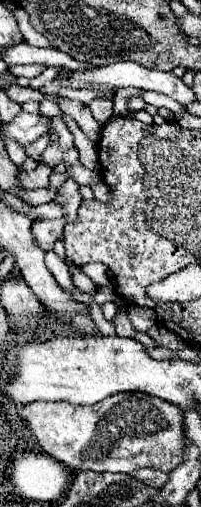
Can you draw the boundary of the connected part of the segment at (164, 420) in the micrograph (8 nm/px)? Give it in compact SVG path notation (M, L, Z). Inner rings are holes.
M117 393L99 401L99 405L35 401L23 405L17 413L37 437L39 447L73 469L131 473L141 467L153 467L169 473L183 461L183 410L159 397Z

